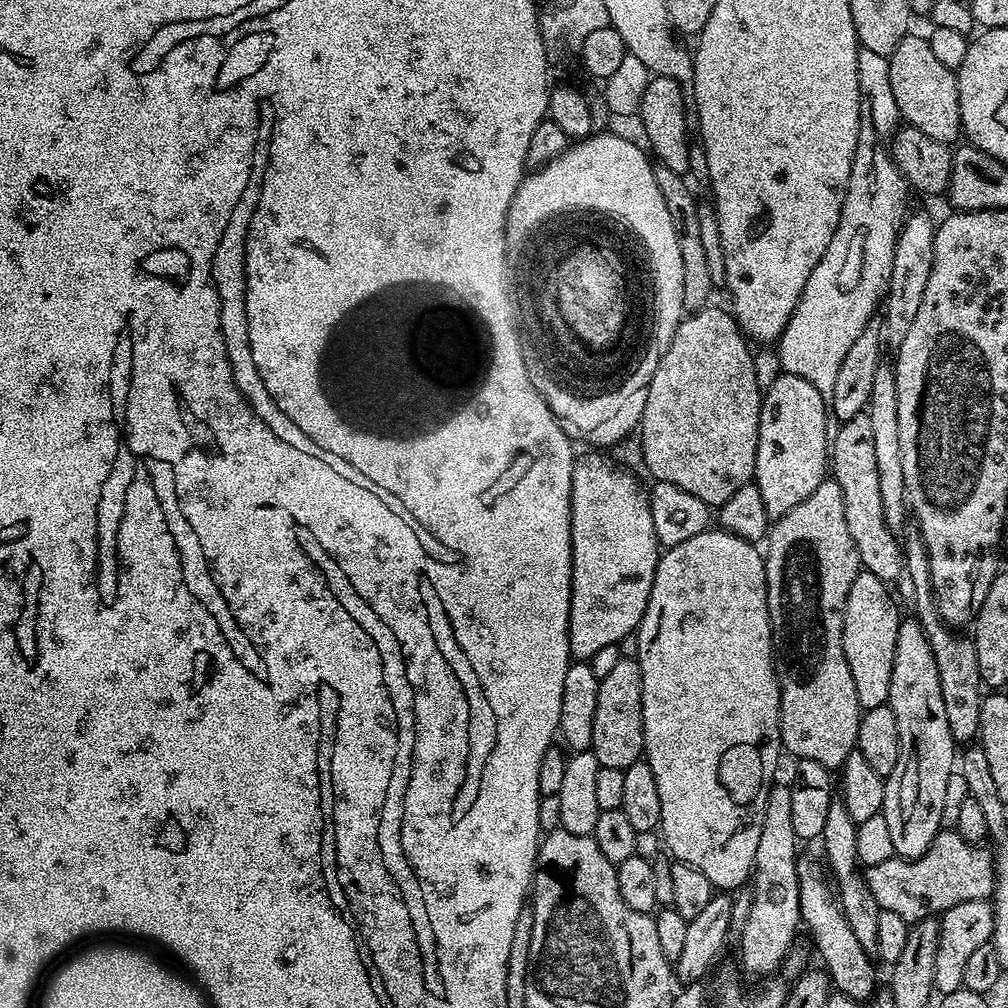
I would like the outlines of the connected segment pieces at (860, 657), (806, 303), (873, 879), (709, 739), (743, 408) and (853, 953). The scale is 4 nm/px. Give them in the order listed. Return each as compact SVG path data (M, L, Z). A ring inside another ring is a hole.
M861 570L854 578L854 586L850 586L850 594L846 598L842 646L846 662L850 666L850 678L854 678L854 690L858 690L858 702L864 710L885 707L890 694L894 646L898 642L898 626L902 613L896 609L888 588L885 581Z
M858 47L858 90L860 91L860 133L858 134L858 146L854 150L854 162L850 170L848 189L844 195L844 205L842 206L840 221L834 230L834 238L830 238L830 246L826 246L826 254L822 254L818 266L814 266L814 270L806 282L806 290L802 290L802 298L798 298L798 302L790 314L790 322L784 328L784 332L780 335L778 341L781 369L783 369L787 375L806 378L806 382L810 382L810 386L814 386L814 390L818 390L818 394L822 394L825 398L831 397L832 395L834 382L838 379L838 369L842 366L842 358L846 358L846 353L850 350L850 346L854 346L854 341L858 339L858 334L862 334L864 327L873 323L875 316L872 315L875 314L876 307L878 307L878 312L882 301L885 299L885 293L888 290L891 263L894 260L896 236L900 232L900 225L906 215L906 209L904 209L904 207L908 204L908 192L910 193L910 185L904 179L902 173L899 172L898 166L893 162L889 145L886 143L892 140L898 128L898 121L901 119L898 102L894 102L894 89L890 86L890 62L888 61L888 57L874 54L874 50L866 50L865 48Z
M941 830L926 850L926 854L913 860L893 858L886 862L878 862L878 866L864 872L864 881L870 886L870 894L874 894L878 906L883 911L898 914L898 918L902 918L911 926L920 920L939 917L946 910L950 910L950 906L958 906L958 902L988 900L996 889L996 865L993 853L989 849L987 852L984 846L970 843L955 830Z
M709 530L694 534L687 542L667 549L661 555L654 586L650 590L650 602L639 628L634 633L636 652L634 658L642 670L642 722L644 723L644 754L650 770L654 770L654 783L658 785L658 798L662 801L662 818L659 833L663 847L673 861L694 866L710 878L713 889L735 890L749 883L754 866L754 854L758 854L758 838L762 838L766 798L774 778L774 766L782 751L780 743L780 684L776 680L776 666L772 662L772 623L768 613L768 591L764 573L764 557L761 549L735 536L732 532Z
M709 306L681 320L666 354L658 362L654 378L650 378L640 408L640 456L653 481L682 486L682 490L702 498L709 506L724 504L741 486L753 483L762 390L752 361L754 352L748 347L749 341L731 311Z
M801 855L796 866L800 875L798 894L800 895L800 918L803 927L808 927L812 940L816 943L816 952L820 955L823 971L828 973L829 981L839 995L849 996L852 1000L871 1000L877 995L876 968L872 965L873 957L862 950L862 942L854 938L850 922L846 922L844 909L840 907L833 889L824 881L825 869L819 859ZM820 864L821 868L820 869ZM829 888L829 889L828 889Z

